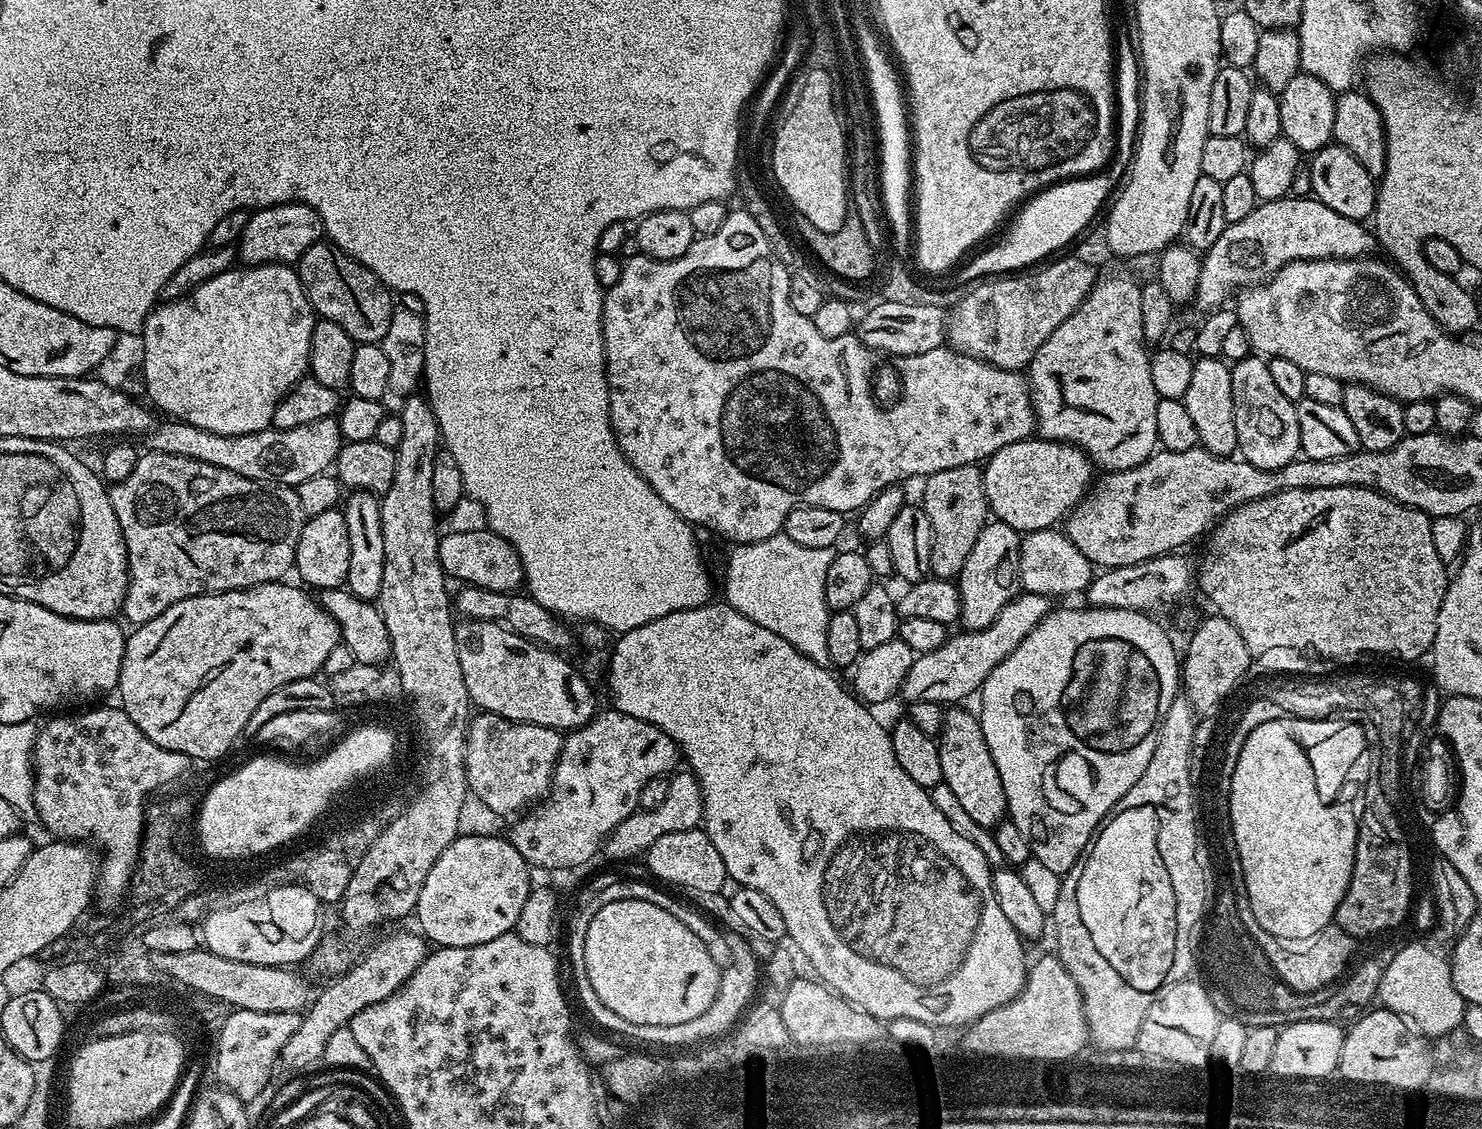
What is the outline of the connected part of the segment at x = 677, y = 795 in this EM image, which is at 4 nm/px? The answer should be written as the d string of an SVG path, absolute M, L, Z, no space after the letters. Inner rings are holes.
M680 770L671 777L669 793L662 803L648 811L637 810L626 818L612 831L611 836L604 842L603 855L608 855L612 860L628 860L631 856L647 853L650 845L658 842L662 834L674 834L678 830L690 830L701 827L704 819L704 799L700 783L691 771Z

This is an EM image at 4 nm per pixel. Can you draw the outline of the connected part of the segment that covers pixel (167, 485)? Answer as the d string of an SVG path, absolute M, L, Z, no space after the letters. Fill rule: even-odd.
M148 450L141 455L138 466L134 466L134 474L130 474L130 478L111 485L108 497L114 506L114 514L118 514L118 522L128 551L128 589L124 595L122 616L129 620L129 625L139 626L150 622L150 618L158 618L158 614L162 614L162 610L170 610L170 606L174 606L174 602L182 602L191 596L207 596L210 592L229 592L239 588L253 588L259 584L275 584L283 581L287 577L284 576L287 572L293 571L296 563L298 538L306 519L302 506L298 502L295 487L283 484L265 484L258 480L242 478L242 474L234 474L230 470L222 470L218 466L210 466L206 462Z

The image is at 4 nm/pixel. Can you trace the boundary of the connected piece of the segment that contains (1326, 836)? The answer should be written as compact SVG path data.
M1285 721L1263 722L1246 738L1245 745L1242 746L1241 753L1238 754L1236 768L1233 770L1232 789L1229 794L1229 818L1234 851L1236 850L1237 854L1240 855L1241 873L1239 872L1239 875L1248 891L1247 911L1254 914L1256 927L1259 931L1269 932L1278 938L1294 938L1297 942L1307 942L1310 934L1318 934L1318 930L1322 930L1327 924L1333 923L1335 909L1340 904L1340 897L1348 889L1348 873L1356 849L1356 826L1358 823L1358 816L1355 811L1351 812L1346 805L1336 803L1340 802L1329 802L1325 797L1318 794L1314 782L1314 770L1310 770L1310 761L1306 759L1302 746L1298 746L1298 742L1290 734Z

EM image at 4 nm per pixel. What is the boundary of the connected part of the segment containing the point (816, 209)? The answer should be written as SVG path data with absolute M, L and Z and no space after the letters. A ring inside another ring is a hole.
M824 72L802 74L800 80L792 84L792 96L788 96L788 120L784 120L784 128L780 128L780 137L776 139L776 166L770 171L771 178L776 179L777 186L800 211L799 215L823 232L838 230L850 211L850 144L841 125L841 113L832 116L833 106Z

